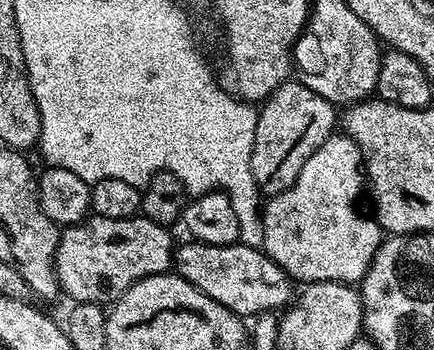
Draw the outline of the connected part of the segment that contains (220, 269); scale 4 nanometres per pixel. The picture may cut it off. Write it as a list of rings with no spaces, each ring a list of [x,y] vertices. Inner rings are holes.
[[[187,241],[175,248],[174,271],[194,289],[214,297],[218,305],[230,309],[238,316],[260,314],[263,311],[279,312],[296,299],[298,287],[287,273],[259,247],[248,247],[238,242],[223,247]]]

